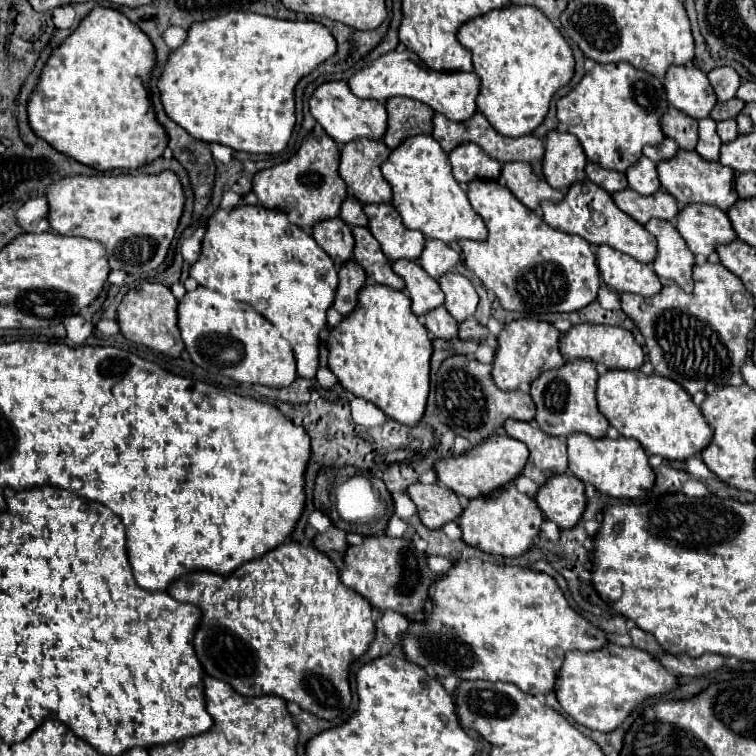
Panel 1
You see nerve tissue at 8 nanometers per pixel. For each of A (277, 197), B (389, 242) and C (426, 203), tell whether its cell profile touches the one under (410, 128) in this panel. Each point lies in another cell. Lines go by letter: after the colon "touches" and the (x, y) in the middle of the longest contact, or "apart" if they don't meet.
A: apart
B: apart
C: touches (410, 137)

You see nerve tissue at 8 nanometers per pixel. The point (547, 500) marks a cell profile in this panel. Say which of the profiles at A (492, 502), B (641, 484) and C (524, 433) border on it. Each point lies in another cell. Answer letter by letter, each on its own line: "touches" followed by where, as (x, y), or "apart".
A: touches (539, 508)
B: touches (575, 476)
C: touches (553, 474)

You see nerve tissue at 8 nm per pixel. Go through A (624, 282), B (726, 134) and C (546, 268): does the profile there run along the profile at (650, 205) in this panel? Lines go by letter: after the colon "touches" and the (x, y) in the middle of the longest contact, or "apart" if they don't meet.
A: apart
B: apart
C: apart

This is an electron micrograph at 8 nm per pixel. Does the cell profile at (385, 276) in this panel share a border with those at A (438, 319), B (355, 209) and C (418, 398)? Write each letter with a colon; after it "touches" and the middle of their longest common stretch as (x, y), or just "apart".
A: apart
B: touches (359, 226)
C: touches (384, 285)

